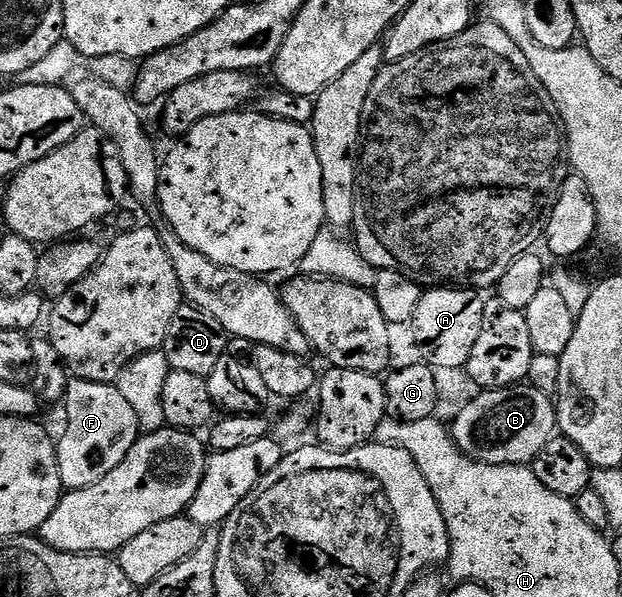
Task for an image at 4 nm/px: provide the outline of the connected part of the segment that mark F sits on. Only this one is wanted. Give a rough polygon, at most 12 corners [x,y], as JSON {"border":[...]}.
{"border":[[70,378],[62,488],[103,481],[143,432],[113,383]]}

